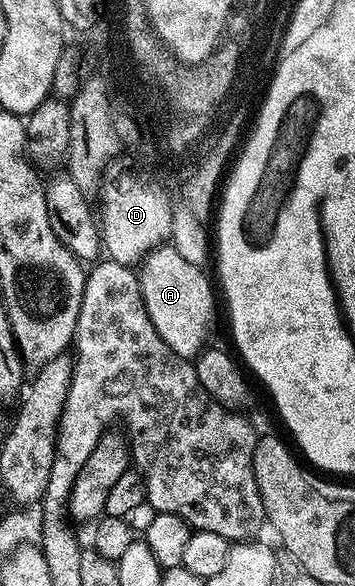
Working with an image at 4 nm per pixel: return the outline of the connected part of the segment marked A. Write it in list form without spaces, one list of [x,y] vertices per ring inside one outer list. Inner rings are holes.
[[[173,246],[151,249],[140,264],[138,281],[148,318],[156,326],[156,334],[176,350],[176,354],[187,358],[197,357],[207,343],[210,323],[214,320],[214,292],[210,280],[202,268],[175,256]]]

